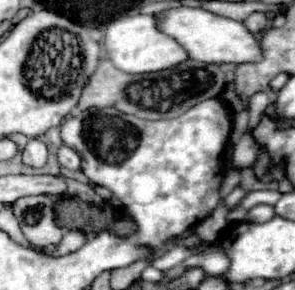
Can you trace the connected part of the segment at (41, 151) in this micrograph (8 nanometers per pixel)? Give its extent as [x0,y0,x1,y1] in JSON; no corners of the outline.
[23,139,47,167]

